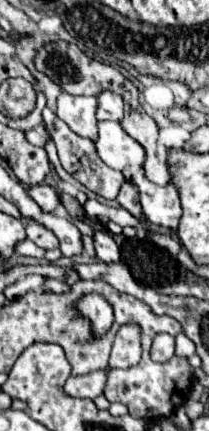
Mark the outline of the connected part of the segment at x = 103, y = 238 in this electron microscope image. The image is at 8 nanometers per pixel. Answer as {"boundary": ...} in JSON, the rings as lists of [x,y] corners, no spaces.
{"boundary":[[[94,233],[94,247],[98,253],[98,259],[104,263],[118,263],[120,261],[120,249],[110,233]]]}

